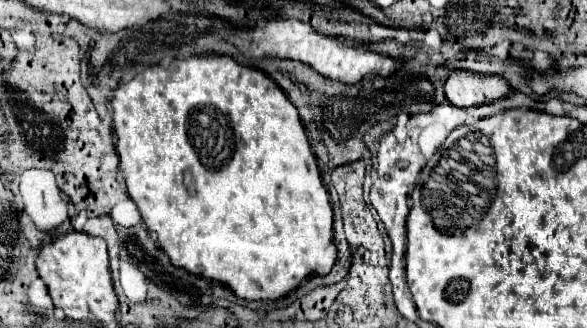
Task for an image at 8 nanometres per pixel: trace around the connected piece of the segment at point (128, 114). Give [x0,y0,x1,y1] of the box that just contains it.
[110,54,336,300]

